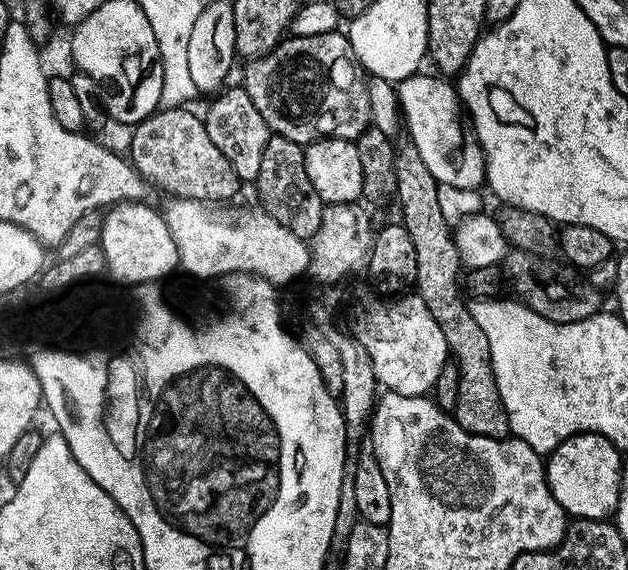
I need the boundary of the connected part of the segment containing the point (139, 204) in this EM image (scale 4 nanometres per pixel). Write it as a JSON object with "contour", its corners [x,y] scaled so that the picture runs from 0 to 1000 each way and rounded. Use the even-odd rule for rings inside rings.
{"contour":[[[231,353],[182,356],[166,372],[158,432],[167,446],[172,481],[199,496],[244,496],[248,489],[263,489],[275,474],[283,474],[288,460],[261,375],[234,358]]]}

